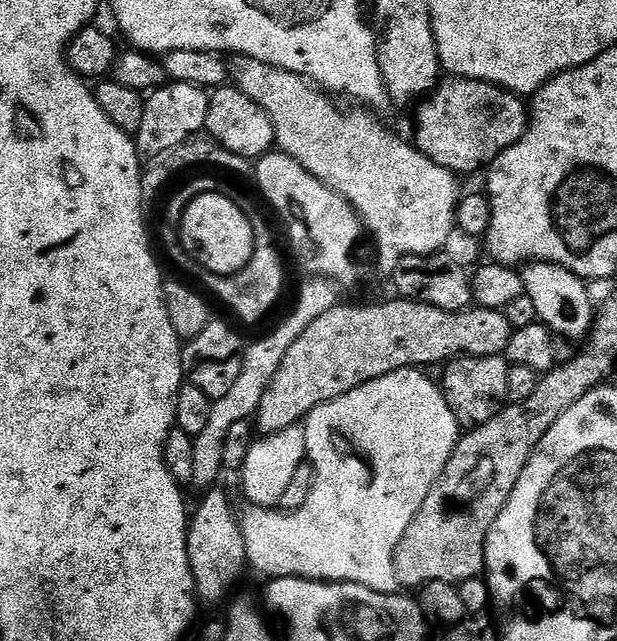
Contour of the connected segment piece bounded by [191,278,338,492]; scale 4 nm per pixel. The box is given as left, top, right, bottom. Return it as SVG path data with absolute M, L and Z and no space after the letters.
M308 278L308 281L300 288L300 293L296 296L296 305L292 308L292 313L273 330L269 336L264 336L261 340L256 340L247 345L244 350L244 361L242 362L242 374L238 374L238 379L234 382L230 394L218 398L210 410L210 418L206 422L206 430L194 438L194 475L191 487L198 489L198 492L205 492L213 489L217 484L216 480L220 472L225 471L222 462L222 446L226 442L226 430L234 426L234 422L252 420L256 415L260 399L268 383L274 378L278 366L282 366L282 358L286 358L286 350L298 342L302 330L314 322L314 318L322 318L326 310L335 308L338 303L336 297L337 285L331 280L323 278Z

